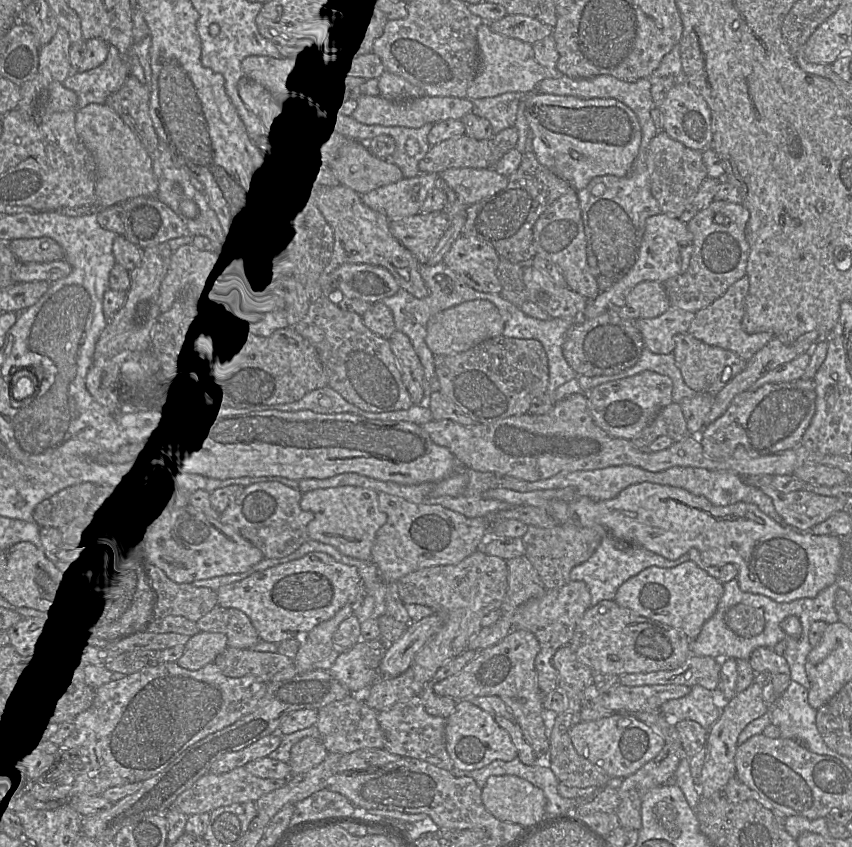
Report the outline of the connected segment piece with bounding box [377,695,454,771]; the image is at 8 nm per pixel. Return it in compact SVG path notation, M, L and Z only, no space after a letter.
M420 695L401 701L378 712L379 725L386 738L384 749L402 757L416 758L431 763L441 769L451 771L454 766L446 750L446 721L440 716L428 714Z

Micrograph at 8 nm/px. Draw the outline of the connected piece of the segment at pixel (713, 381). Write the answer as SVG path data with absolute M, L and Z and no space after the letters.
M689 332L675 336L674 358L686 385L696 393L709 395L717 394L734 376L744 370L747 362L730 350L703 343Z

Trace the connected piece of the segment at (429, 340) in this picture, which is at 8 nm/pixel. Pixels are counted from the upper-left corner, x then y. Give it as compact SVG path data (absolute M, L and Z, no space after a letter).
M472 300L431 317L427 324L425 341L434 356L451 355L464 352L487 339L502 335L503 329L503 318L493 303L488 300Z

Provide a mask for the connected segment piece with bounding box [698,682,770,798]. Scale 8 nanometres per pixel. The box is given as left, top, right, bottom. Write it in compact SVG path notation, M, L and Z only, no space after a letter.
M756 682L721 704L720 716L707 733L706 755L698 782L700 795L704 798L724 794L726 784L736 776L735 753L739 734L750 722L761 717L770 709L770 706L762 699L761 686Z

